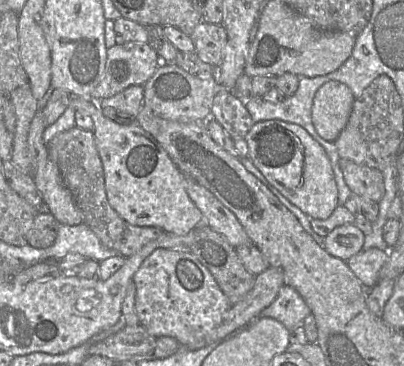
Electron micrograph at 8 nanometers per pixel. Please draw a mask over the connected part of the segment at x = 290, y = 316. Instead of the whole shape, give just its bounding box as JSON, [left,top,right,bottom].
[259,285,311,332]

